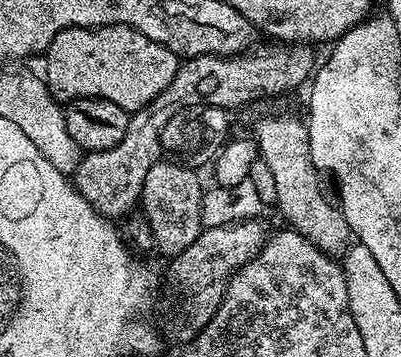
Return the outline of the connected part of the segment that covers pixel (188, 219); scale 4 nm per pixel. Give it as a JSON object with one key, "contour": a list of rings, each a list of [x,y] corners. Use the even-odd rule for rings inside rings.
{"contour":[[[162,158],[143,178],[143,190],[139,201],[140,211],[145,211],[145,220],[153,231],[153,240],[166,258],[178,256],[195,238],[199,238],[203,227],[201,222],[201,180],[192,172],[192,167],[182,166],[172,159]],[[177,163],[177,164],[172,164]],[[185,167],[185,168],[180,168]]]}

